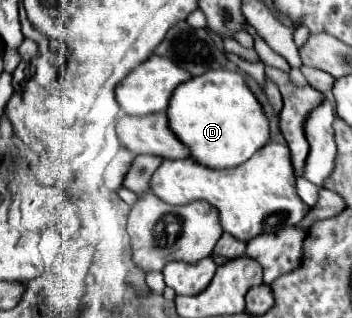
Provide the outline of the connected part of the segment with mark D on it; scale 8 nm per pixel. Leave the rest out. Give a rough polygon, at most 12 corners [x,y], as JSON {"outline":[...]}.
{"outline":[[243,75],[175,89],[167,115],[191,157],[237,167],[269,141]]}

